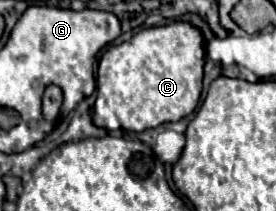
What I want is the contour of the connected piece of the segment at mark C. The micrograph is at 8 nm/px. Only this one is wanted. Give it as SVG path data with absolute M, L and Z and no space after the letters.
M172 22L166 26L144 28L138 34L134 34L128 42L110 46L102 54L98 64L98 98L102 96L110 112L118 116L122 130L142 132L166 122L178 122L180 118L192 114L194 108L198 106L204 78L204 60L206 46L200 28L188 22Z

